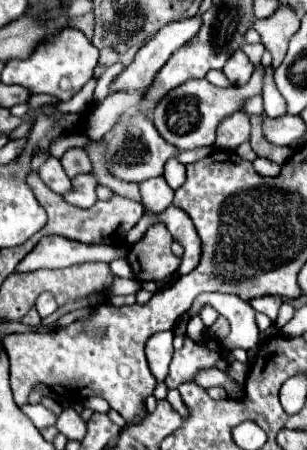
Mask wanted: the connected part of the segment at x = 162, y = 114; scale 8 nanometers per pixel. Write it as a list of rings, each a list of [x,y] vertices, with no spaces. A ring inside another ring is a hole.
[[[256,70],[246,86],[234,86],[234,88],[218,88],[210,84],[206,78],[202,80],[192,80],[176,86],[176,90],[170,90],[154,108],[154,126],[156,130],[178,150],[190,150],[190,148],[200,148],[200,146],[214,146],[216,138],[216,126],[220,120],[226,116],[238,112],[238,106],[242,100],[262,94],[262,78],[260,70]]]

